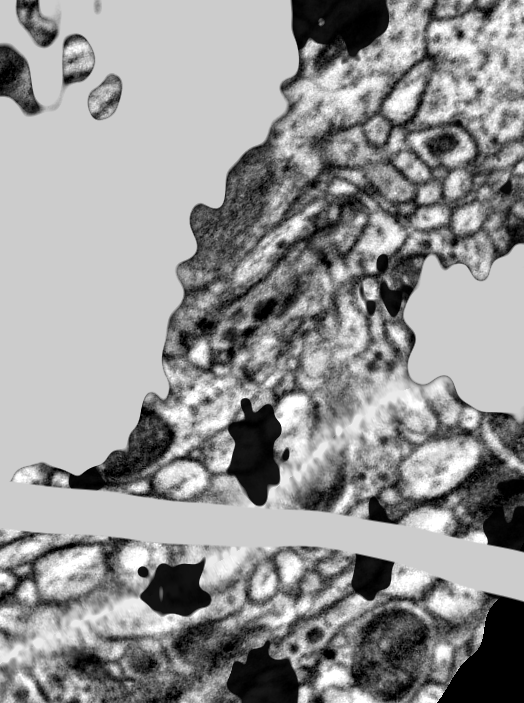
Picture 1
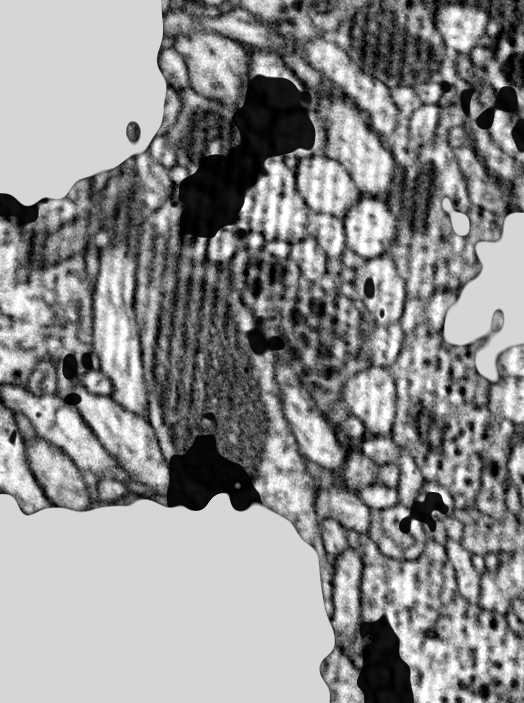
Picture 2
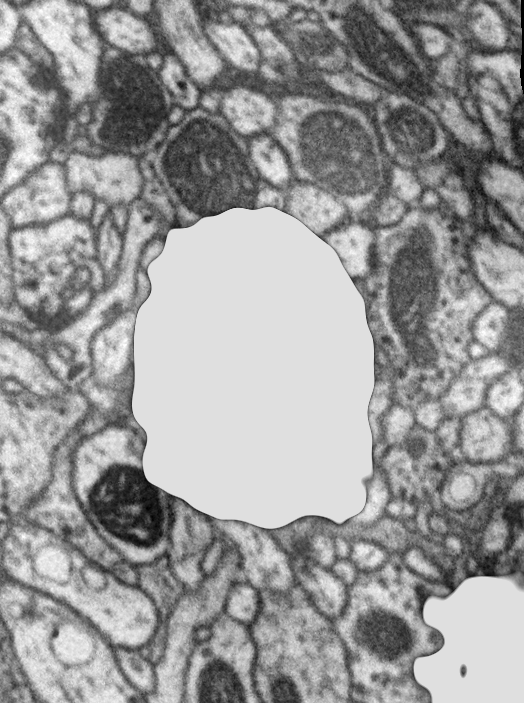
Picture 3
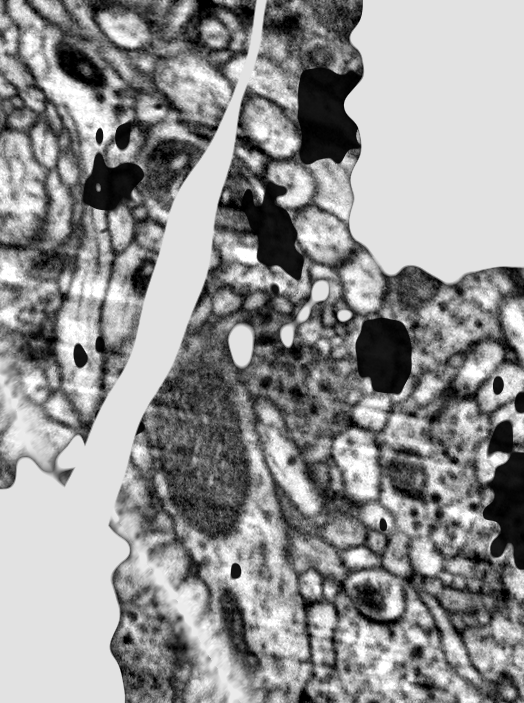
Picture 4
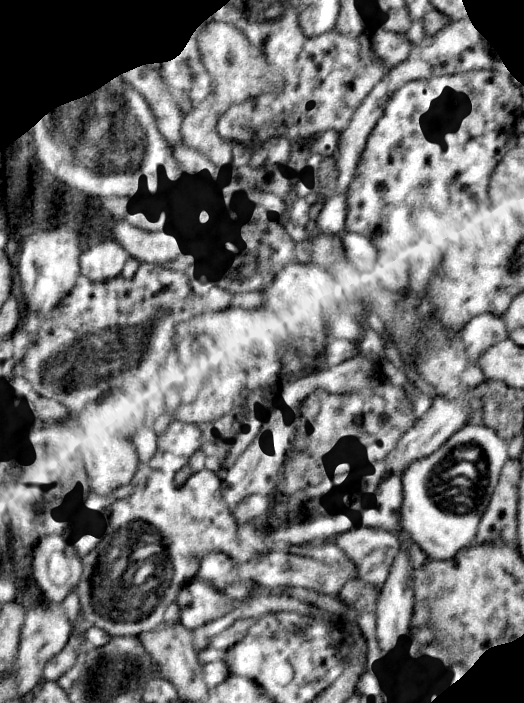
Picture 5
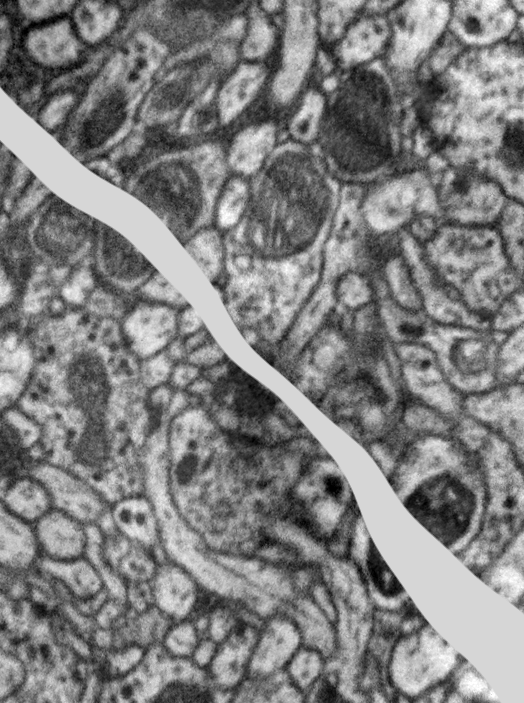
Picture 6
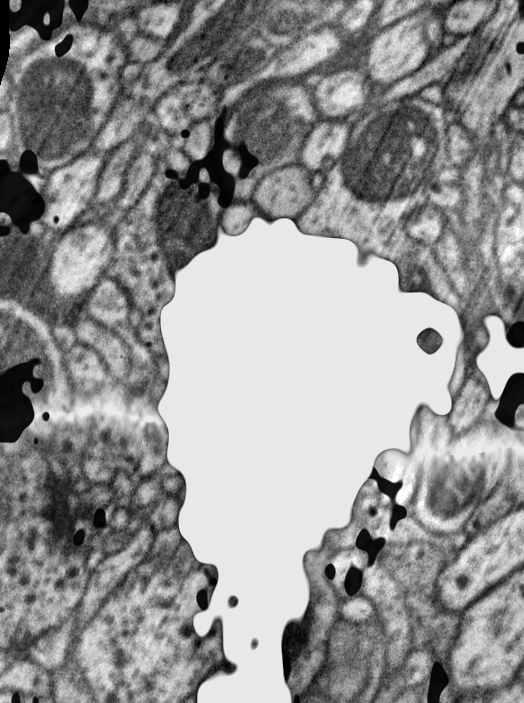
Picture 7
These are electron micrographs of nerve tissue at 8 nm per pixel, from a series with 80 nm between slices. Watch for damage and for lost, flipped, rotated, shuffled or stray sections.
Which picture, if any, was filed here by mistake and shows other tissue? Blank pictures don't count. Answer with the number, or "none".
none

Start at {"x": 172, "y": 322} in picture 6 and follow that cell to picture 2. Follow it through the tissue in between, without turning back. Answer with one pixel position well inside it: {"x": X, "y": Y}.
{"x": 370, "y": 224}

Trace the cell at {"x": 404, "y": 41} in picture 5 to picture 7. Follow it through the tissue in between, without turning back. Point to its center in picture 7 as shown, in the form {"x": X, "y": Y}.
{"x": 50, "y": 653}

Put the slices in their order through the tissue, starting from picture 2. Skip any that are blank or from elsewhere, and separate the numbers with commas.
2, 4, 1, 7, 5, 3, 6

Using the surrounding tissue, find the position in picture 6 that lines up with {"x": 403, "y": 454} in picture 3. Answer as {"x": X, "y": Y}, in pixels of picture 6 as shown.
{"x": 129, "y": 542}

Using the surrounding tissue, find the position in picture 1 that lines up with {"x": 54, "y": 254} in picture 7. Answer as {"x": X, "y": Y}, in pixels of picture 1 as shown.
{"x": 448, "y": 487}

